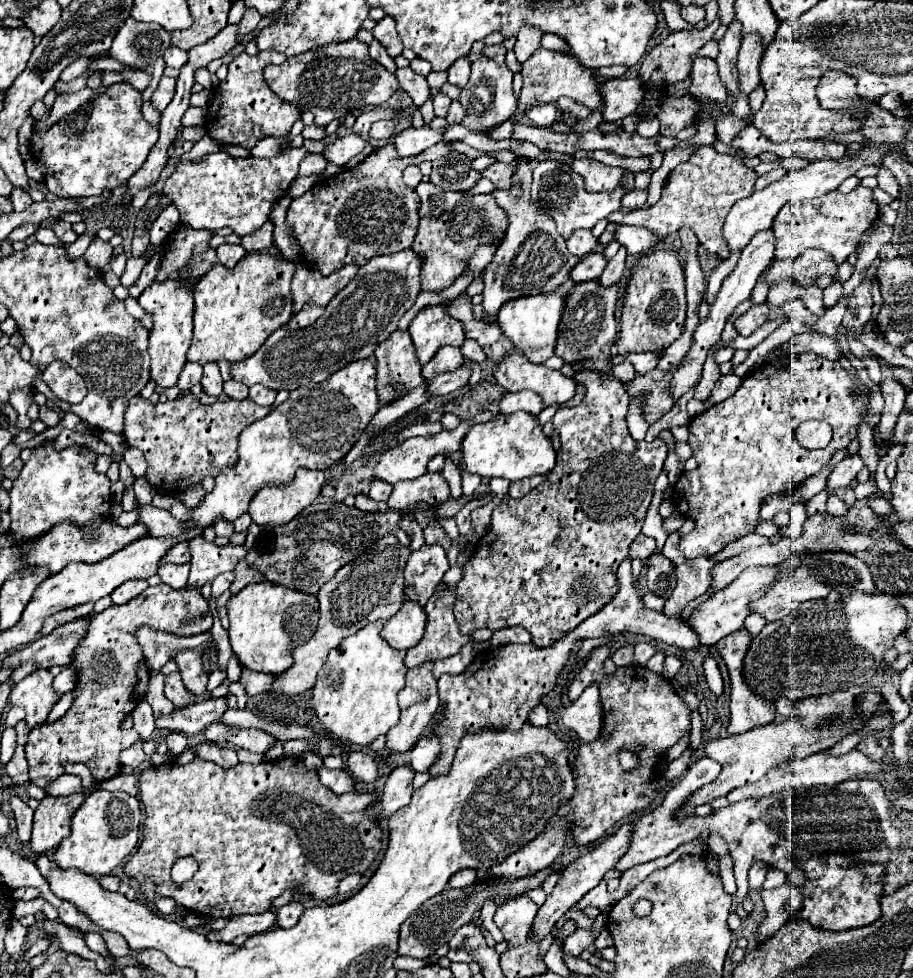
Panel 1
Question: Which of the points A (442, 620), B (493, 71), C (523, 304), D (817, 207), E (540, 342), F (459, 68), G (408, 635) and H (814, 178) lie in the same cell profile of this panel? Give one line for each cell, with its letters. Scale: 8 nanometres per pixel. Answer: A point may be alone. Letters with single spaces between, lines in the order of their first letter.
A
B
C E
D
F
G
H

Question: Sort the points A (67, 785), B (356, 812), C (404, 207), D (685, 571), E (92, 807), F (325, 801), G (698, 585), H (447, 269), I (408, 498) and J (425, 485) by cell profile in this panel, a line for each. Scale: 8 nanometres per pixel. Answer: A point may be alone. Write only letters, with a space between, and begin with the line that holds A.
A
B F
C
D G
E
H
I J

